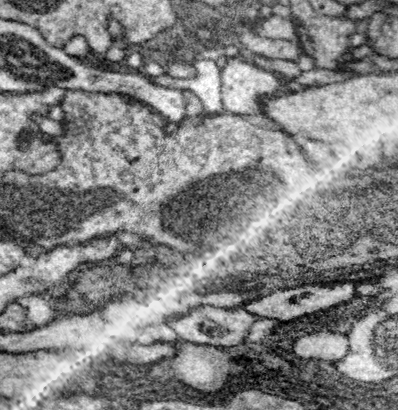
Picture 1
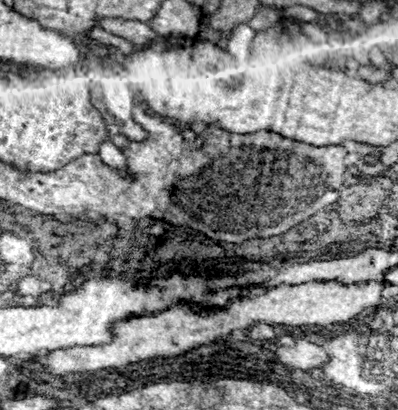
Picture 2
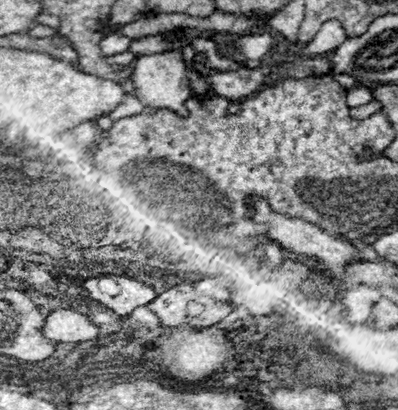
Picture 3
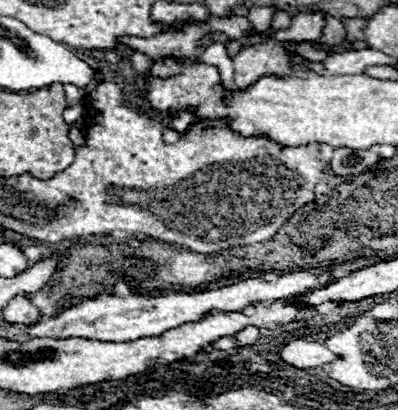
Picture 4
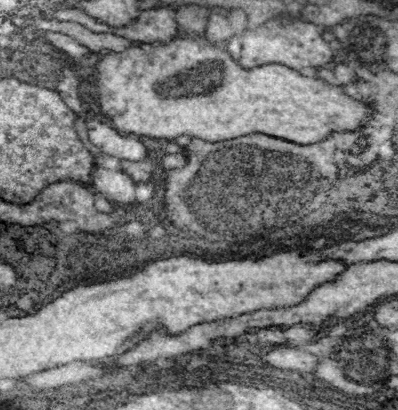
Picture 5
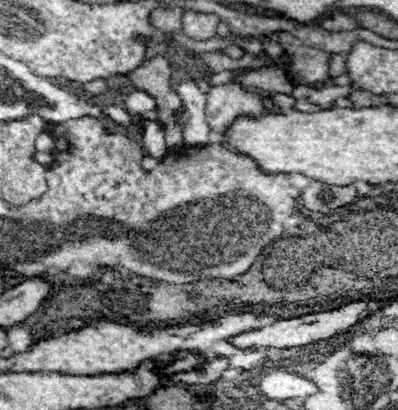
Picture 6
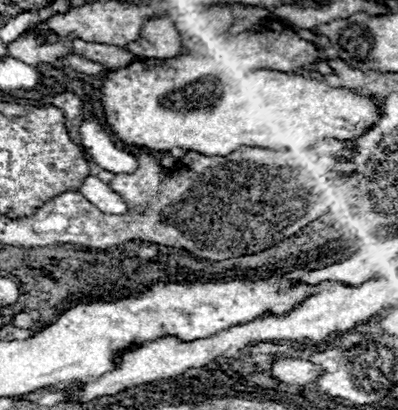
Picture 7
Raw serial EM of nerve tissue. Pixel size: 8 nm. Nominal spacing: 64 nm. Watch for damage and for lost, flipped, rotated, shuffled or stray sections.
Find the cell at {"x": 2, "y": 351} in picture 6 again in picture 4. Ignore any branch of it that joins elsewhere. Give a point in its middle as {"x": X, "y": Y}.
{"x": 20, "y": 311}

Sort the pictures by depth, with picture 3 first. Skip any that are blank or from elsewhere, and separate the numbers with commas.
3, 1, 6, 4, 2, 7, 5

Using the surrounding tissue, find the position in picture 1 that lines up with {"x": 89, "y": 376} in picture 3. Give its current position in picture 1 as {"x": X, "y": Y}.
{"x": 305, "y": 393}

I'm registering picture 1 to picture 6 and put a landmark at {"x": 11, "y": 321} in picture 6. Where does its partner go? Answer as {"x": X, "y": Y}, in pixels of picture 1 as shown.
{"x": 30, "y": 293}

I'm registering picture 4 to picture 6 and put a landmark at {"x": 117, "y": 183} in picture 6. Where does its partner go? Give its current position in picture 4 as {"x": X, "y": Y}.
{"x": 141, "y": 151}

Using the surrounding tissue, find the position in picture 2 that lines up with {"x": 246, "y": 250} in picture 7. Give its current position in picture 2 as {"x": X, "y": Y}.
{"x": 260, "y": 232}

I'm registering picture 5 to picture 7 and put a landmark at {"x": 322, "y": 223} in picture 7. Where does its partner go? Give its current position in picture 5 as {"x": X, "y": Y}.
{"x": 321, "y": 212}

